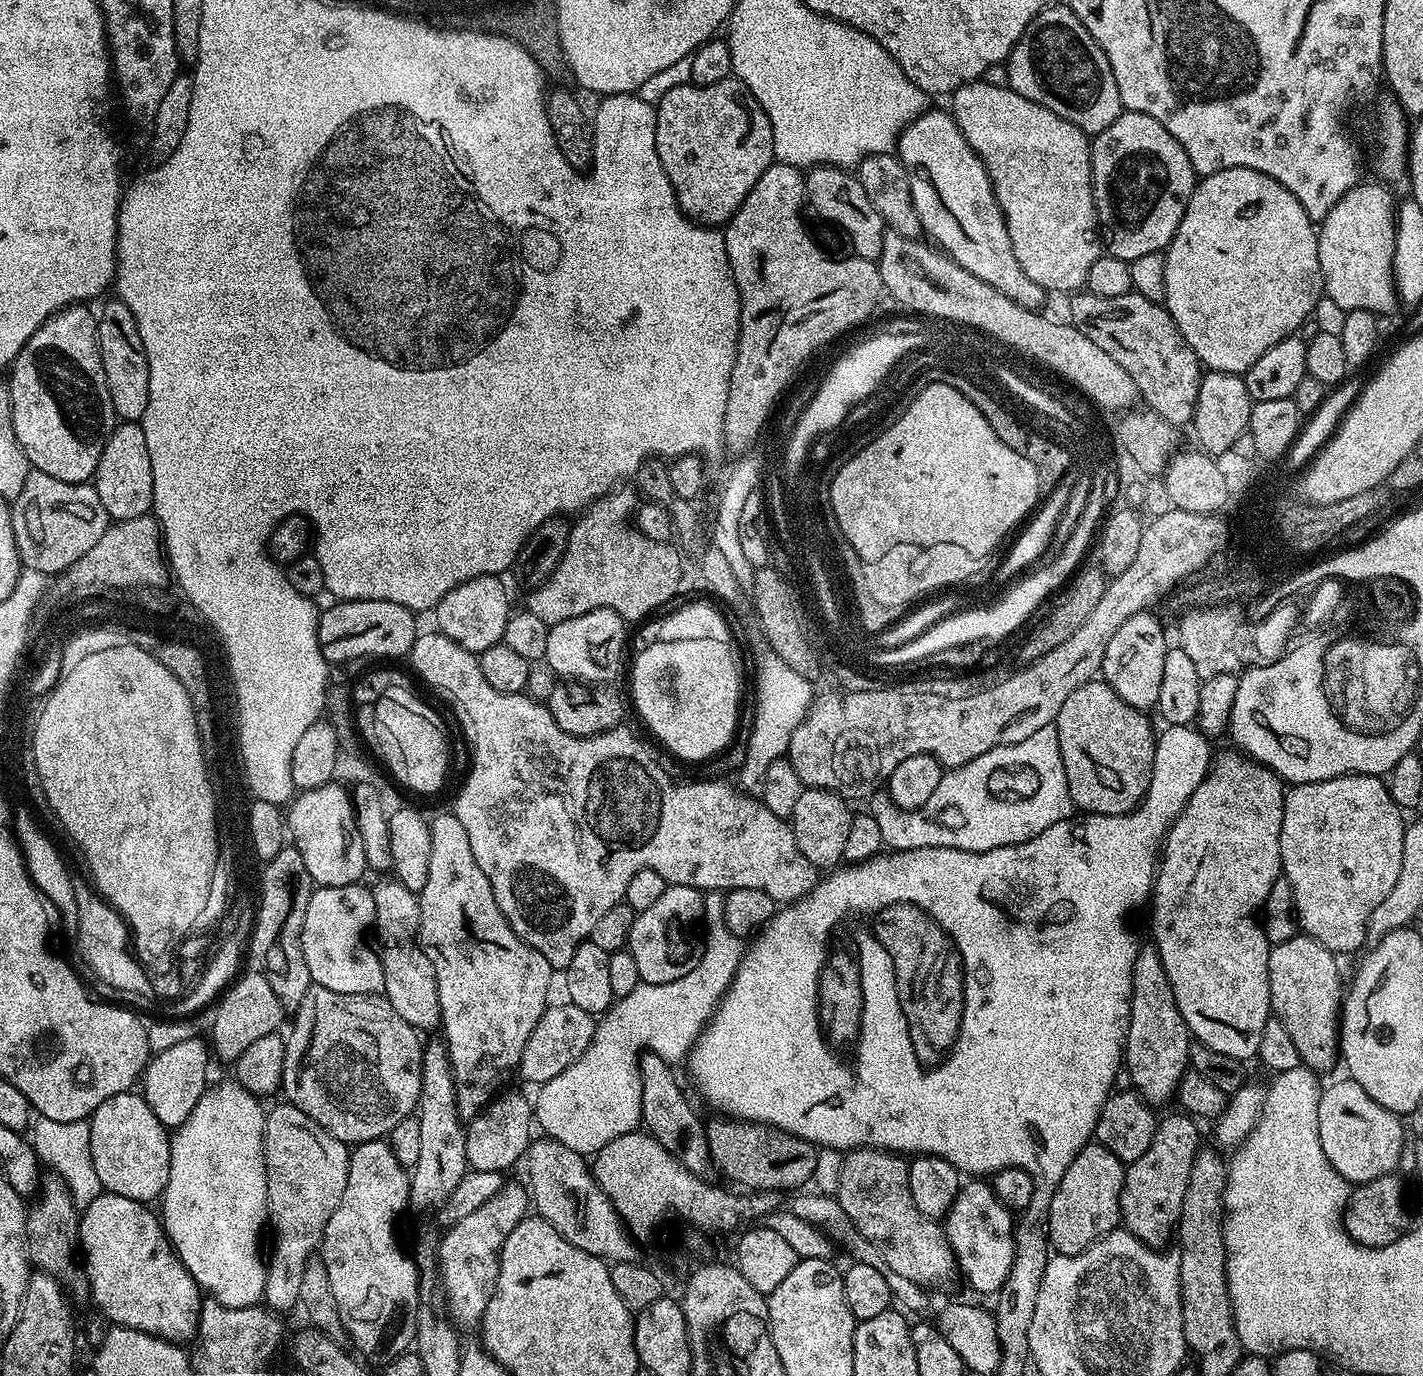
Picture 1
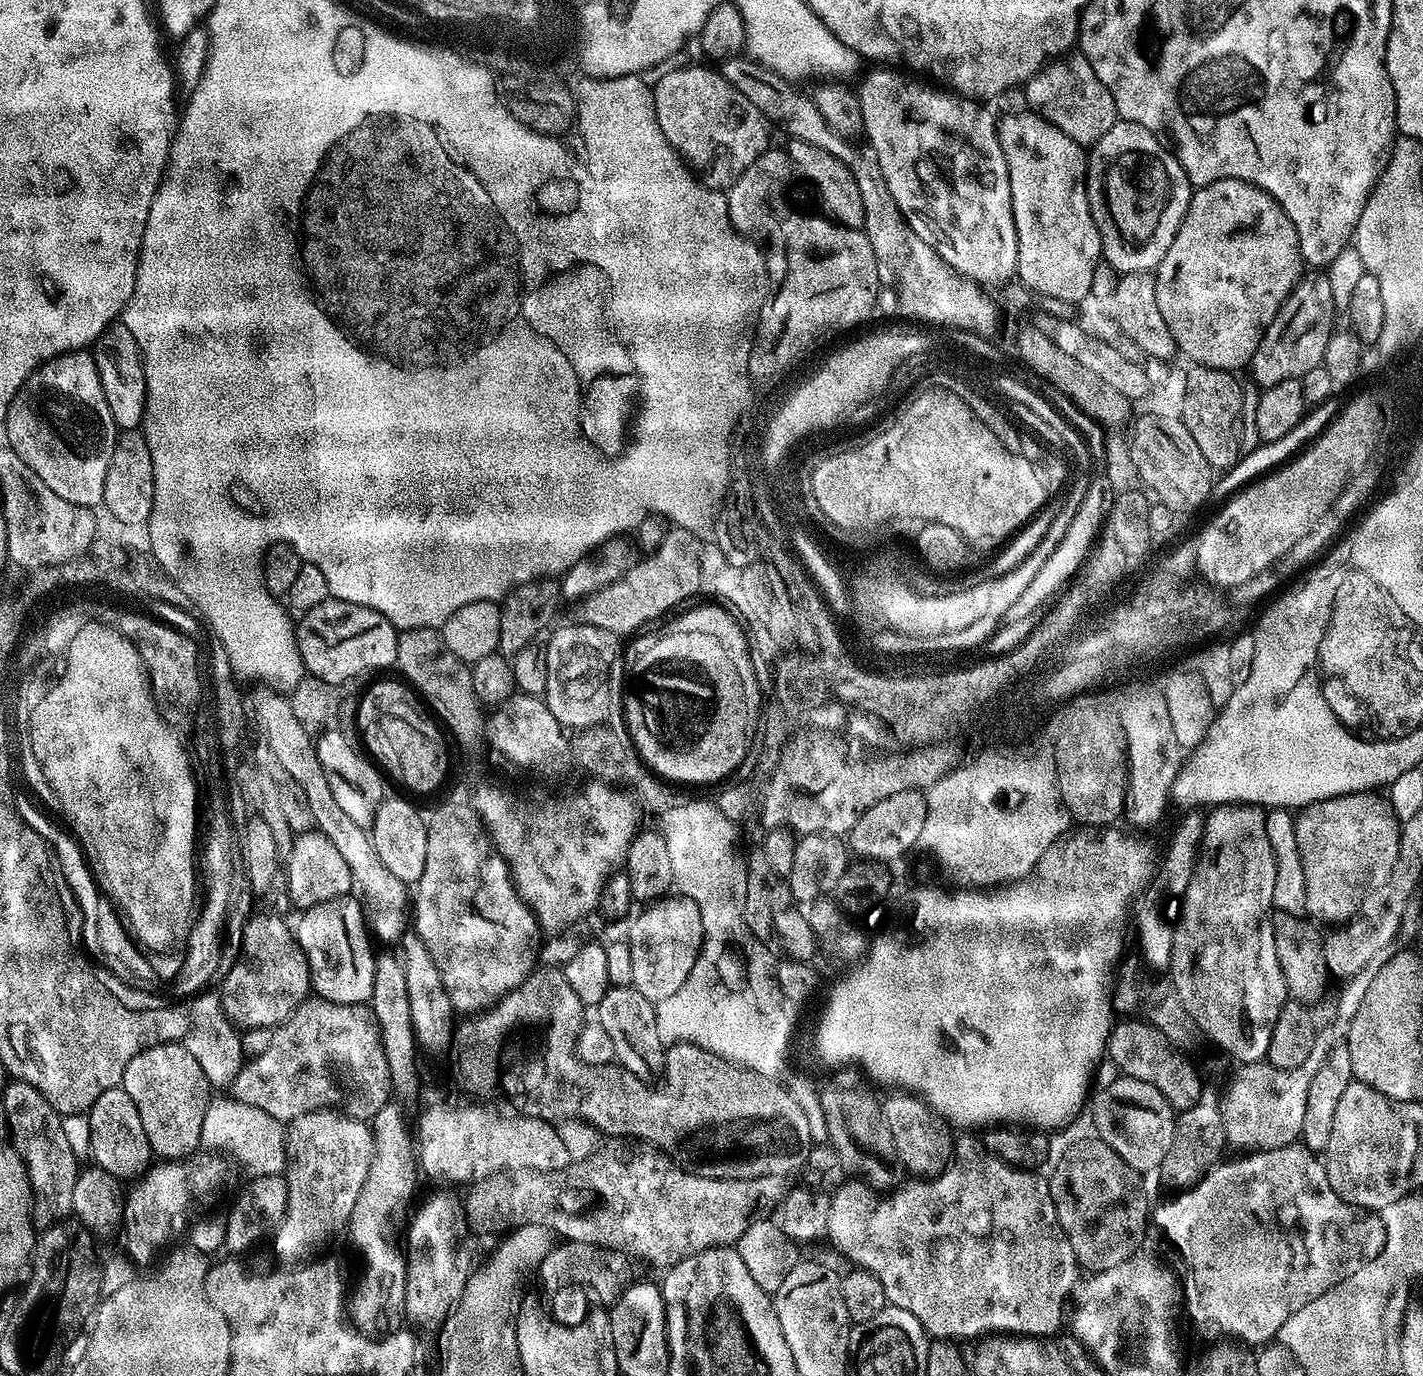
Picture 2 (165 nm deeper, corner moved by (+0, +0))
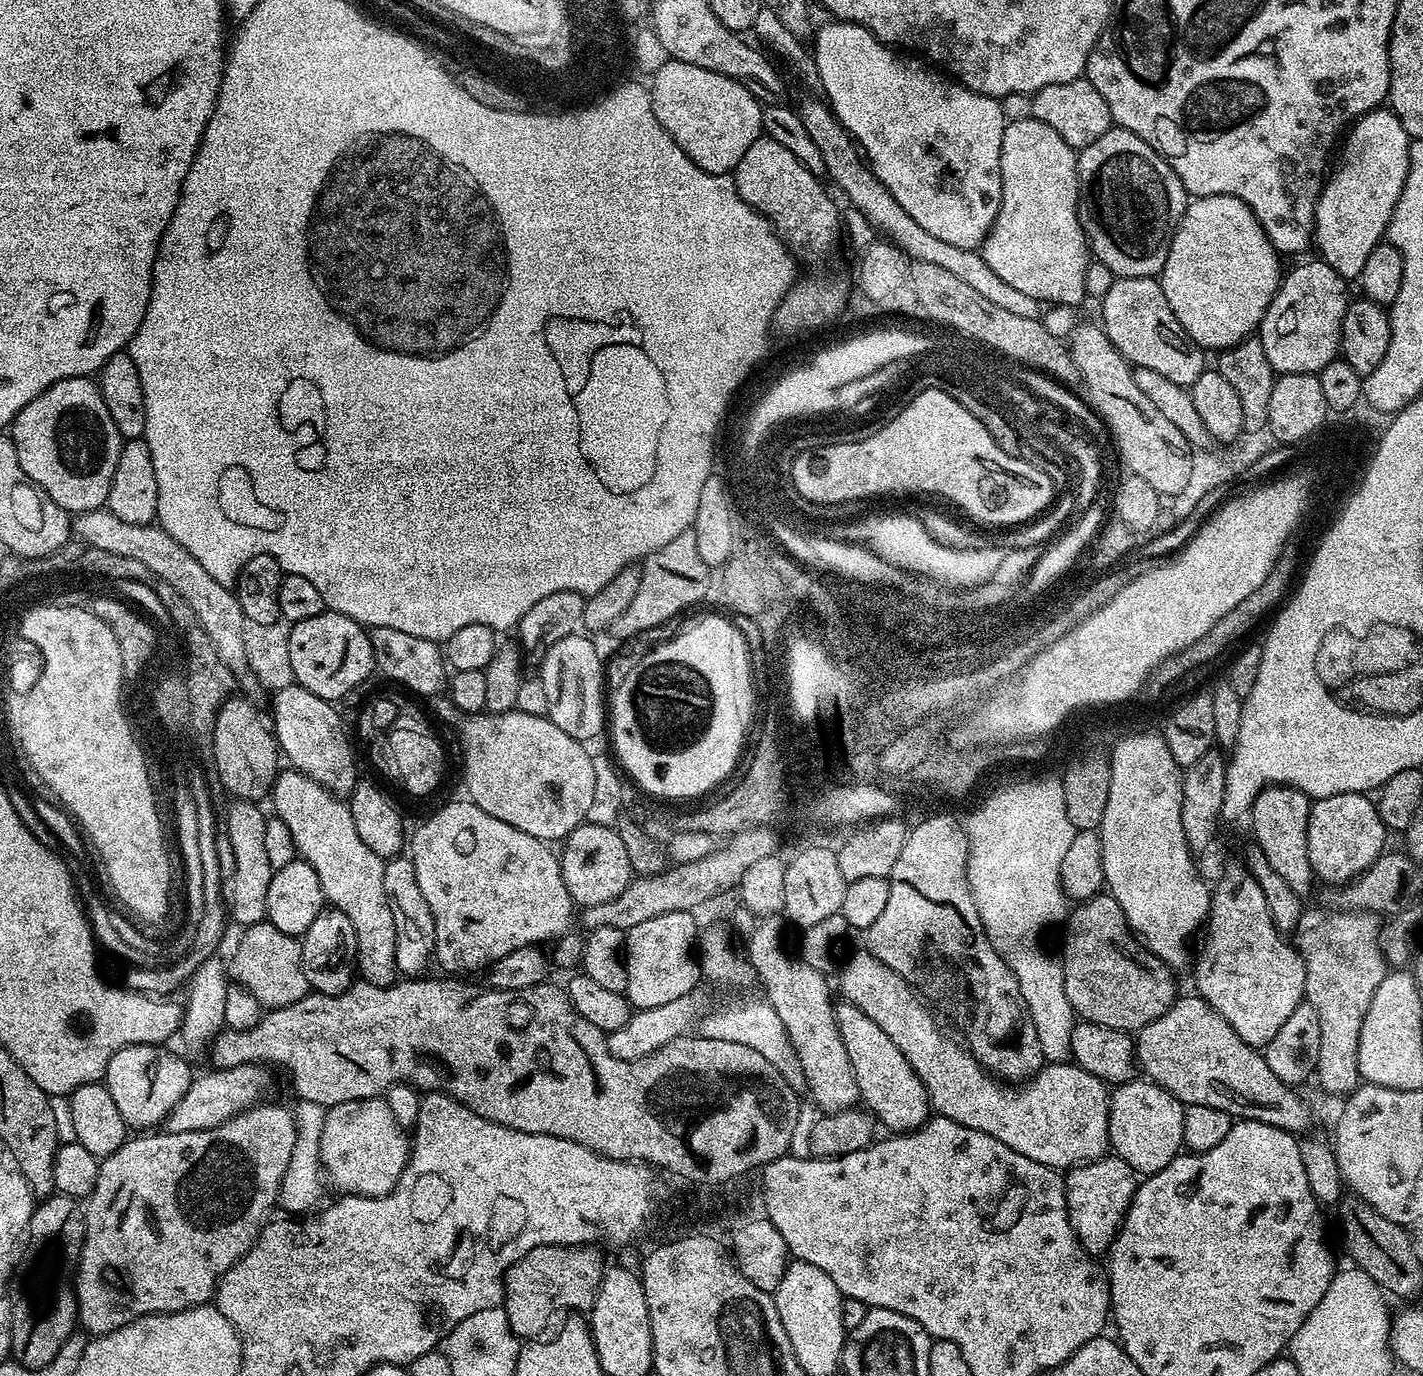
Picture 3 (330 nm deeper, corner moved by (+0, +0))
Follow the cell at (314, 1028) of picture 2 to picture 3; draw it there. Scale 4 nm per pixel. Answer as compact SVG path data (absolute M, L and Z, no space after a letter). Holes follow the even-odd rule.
M243 1064L233 1068L211 1070L205 1076L197 1075L178 1104L162 1120L163 1131L170 1134L186 1134L218 1126L239 1112L253 1107L265 1099L268 1092L268 1076L263 1067Z

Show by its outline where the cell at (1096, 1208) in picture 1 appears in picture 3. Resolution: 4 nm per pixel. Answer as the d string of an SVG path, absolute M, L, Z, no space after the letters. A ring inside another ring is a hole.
M1105 1154L1098 1160L1090 1160L1087 1164L1078 1164L1075 1168L1067 1169L1064 1193L1070 1226L1080 1245L1092 1253L1093 1257L1103 1257L1116 1241L1120 1223L1128 1213L1137 1183L1137 1173L1115 1154Z

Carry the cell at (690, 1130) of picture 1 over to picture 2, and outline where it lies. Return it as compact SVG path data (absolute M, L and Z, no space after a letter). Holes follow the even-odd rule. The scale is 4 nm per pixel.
M631 986L609 987L608 993L602 998L600 1004L595 1005L595 1023L610 1034L612 1043L612 1055L615 1063L621 1068L630 1070L638 1079L651 1081L651 1068L663 1069L666 1045L662 1038L658 1038L658 1018L656 1017L656 1005L647 1000L643 994Z

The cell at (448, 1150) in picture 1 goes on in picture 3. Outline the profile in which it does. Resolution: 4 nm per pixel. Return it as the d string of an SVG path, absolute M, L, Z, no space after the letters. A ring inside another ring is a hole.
M399 856L391 857L384 866L383 870L383 886L386 888L388 905L394 916L394 932L395 932L395 962L397 971L408 978L419 977L421 972L428 964L431 963L432 957L435 955L436 948L436 927L434 926L433 915L430 914L430 906L423 897L422 890L419 889L417 874L414 871L411 857Z

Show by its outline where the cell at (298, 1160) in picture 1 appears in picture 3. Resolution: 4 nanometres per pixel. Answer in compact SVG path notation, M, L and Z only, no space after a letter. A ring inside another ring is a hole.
M387 1099L355 1100L327 1109L320 1135L323 1175L340 1194L385 1196L394 1190L408 1164L410 1136L390 1114Z

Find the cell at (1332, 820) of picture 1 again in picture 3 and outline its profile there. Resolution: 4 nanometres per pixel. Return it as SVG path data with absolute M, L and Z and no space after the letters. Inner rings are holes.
M1363 792L1350 794L1334 794L1325 800L1316 800L1312 804L1312 812L1308 816L1308 853L1310 866L1317 881L1325 880L1328 884L1343 886L1349 880L1360 876L1385 851L1384 836L1386 829L1382 818L1378 814L1375 803Z

